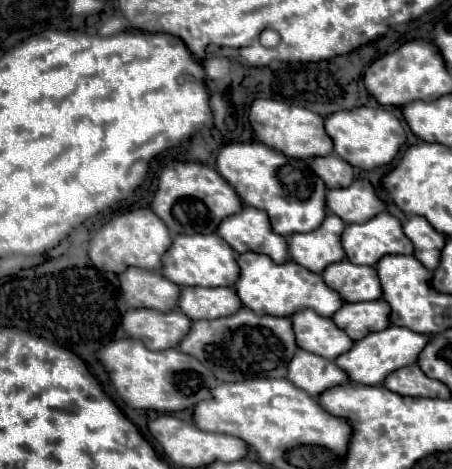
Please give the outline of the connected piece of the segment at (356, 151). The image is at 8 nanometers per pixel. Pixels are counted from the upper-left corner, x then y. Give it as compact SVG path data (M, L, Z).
M357 107L351 111L337 111L325 119L325 131L333 139L333 153L359 169L389 165L407 141L401 121L385 107Z

